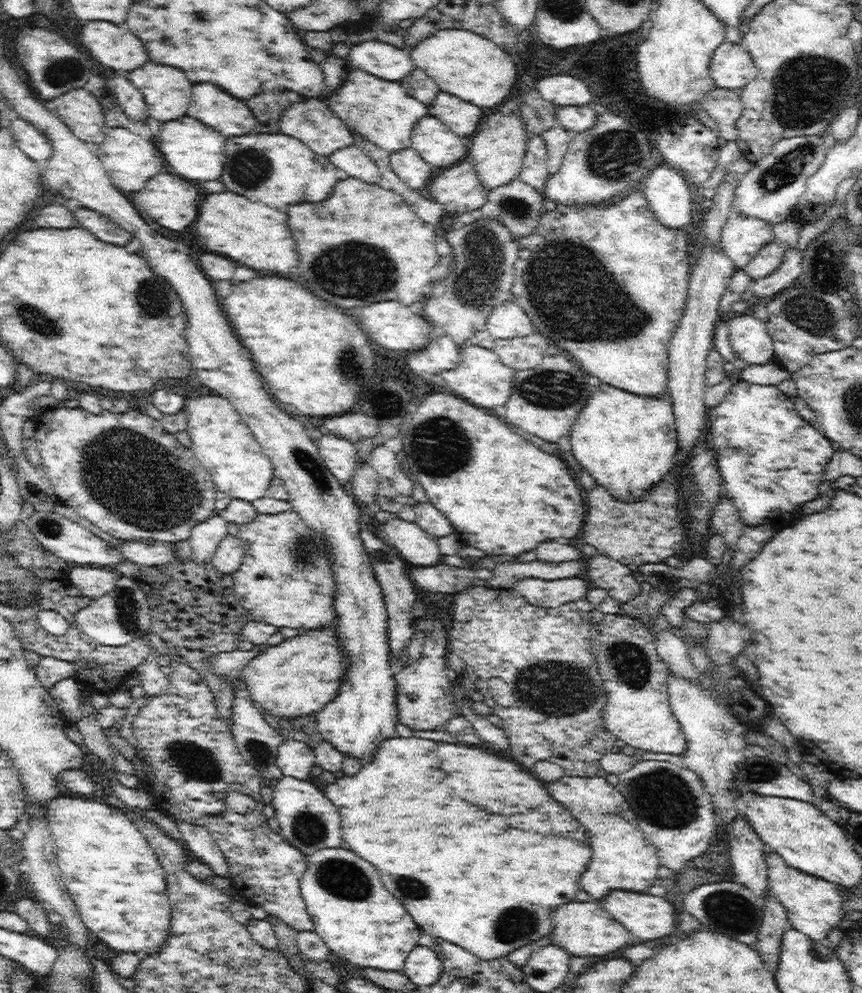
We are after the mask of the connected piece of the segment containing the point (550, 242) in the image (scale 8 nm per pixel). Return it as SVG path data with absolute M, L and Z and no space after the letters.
M641 188L608 205L557 204L554 210L545 211L537 229L532 231L532 234L516 239L519 258L515 262L516 282L512 286L513 301L530 316L536 332L540 330L544 336L548 336L558 346L562 346L566 352L570 352L574 361L578 360L589 375L597 376L602 382L612 384L612 386L632 394L659 397L664 395L667 390L669 342L679 325L687 303L691 270L688 262L688 242L686 240L688 238L686 238L685 227L668 228L660 224Z

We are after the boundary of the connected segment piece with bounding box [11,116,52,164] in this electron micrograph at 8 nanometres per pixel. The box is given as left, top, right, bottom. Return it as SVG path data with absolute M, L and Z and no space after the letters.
M17 116L12 118L11 131L15 143L38 164L38 160L48 160L52 147L49 138L33 124Z

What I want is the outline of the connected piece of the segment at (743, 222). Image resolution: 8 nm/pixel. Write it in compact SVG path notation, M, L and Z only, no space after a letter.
M739 211L732 212L728 220L726 220L726 224L722 226L721 248L726 253L726 256L732 259L738 269L748 265L752 258L756 256L755 254L758 254L758 251L763 246L772 241L775 241L775 236L773 225L770 222L760 220L759 218L752 218L751 216L742 216Z

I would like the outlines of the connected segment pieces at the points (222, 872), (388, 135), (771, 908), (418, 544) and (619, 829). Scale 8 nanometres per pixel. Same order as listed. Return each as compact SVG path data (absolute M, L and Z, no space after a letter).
M179 818L171 819L176 823L181 832L181 838L186 841L188 848L194 852L198 859L214 870L214 874L220 877L229 876L229 866L226 857L217 845L216 839L203 827L191 822L183 822Z
M348 69L348 74L346 74L342 86L338 90L334 90L334 94L328 94L328 96L322 99L340 117L340 121L344 122L352 136L354 134L362 135L362 139L376 143L376 146L382 147L390 155L393 152L398 152L411 146L413 128L421 118L429 114L429 108L426 108L417 98L408 94L408 91L402 88L399 81L384 80L363 70Z
M770 890L764 896L763 919L758 942L752 948L762 956L764 964L770 970L778 970L781 954L781 943L790 925L787 910Z
M396 518L383 524L384 540L398 549L398 553L409 567L434 566L441 562L437 537L428 534L415 522Z
M564 775L560 780L548 784L548 788L552 798L558 800L564 808L568 808L574 818L584 824L590 838L592 860L588 864L588 870L580 878L580 888L594 896L590 900L600 902L604 894L616 888L645 892L654 884L660 866L658 855L652 844L644 838L638 819L623 792L599 776Z

